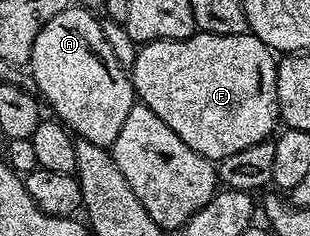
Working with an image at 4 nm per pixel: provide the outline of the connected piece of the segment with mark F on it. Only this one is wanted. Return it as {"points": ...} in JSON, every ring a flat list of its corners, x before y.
{"points":[[197,32,191,38,182,40,156,40,150,44,142,44,138,47,137,57,131,69,131,79,136,99,148,106,155,114,159,114,159,118,163,118,163,122,167,122,167,126,171,126,171,130,175,130,175,134,179,134,179,138,183,138,183,142,187,142,187,146,191,146,191,150,195,150,195,154,203,154,214,162,223,161,231,154,239,154,239,150,247,150,247,146,255,146,259,142,270,139,278,131,277,60,273,49,268,48,255,35,220,36,210,32]]}

